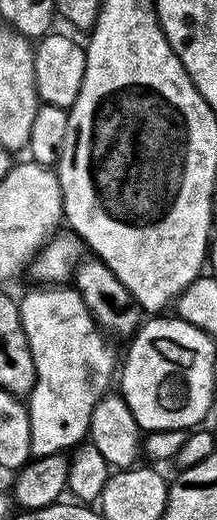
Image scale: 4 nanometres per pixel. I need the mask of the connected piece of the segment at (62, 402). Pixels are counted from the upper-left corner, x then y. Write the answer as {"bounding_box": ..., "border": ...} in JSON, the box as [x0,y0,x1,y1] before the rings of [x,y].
{"bounding_box":[18,283,118,458],"border":[[[57,283],[32,288],[36,289],[19,298],[18,304],[36,368],[36,382],[26,404],[30,415],[32,457],[37,458],[71,451],[88,437],[90,415],[109,392],[108,384],[111,381],[113,384],[118,353],[116,357],[108,342],[111,340],[90,315],[80,292],[74,287]]]}

